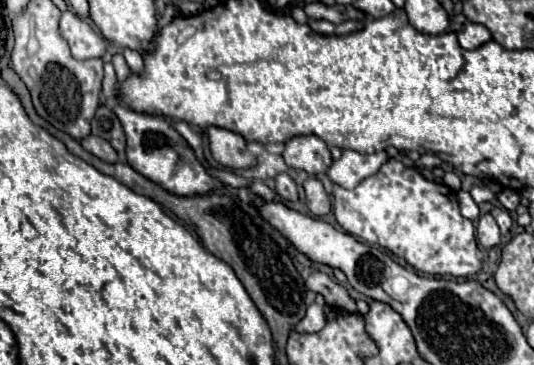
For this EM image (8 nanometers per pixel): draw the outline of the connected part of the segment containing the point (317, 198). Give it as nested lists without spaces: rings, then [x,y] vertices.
[[[309,176],[309,178],[303,182],[303,188],[305,188],[305,196],[307,196],[307,206],[309,206],[309,210],[311,210],[315,216],[325,216],[325,214],[331,210],[331,200],[329,200],[323,184],[321,184],[315,176]]]

